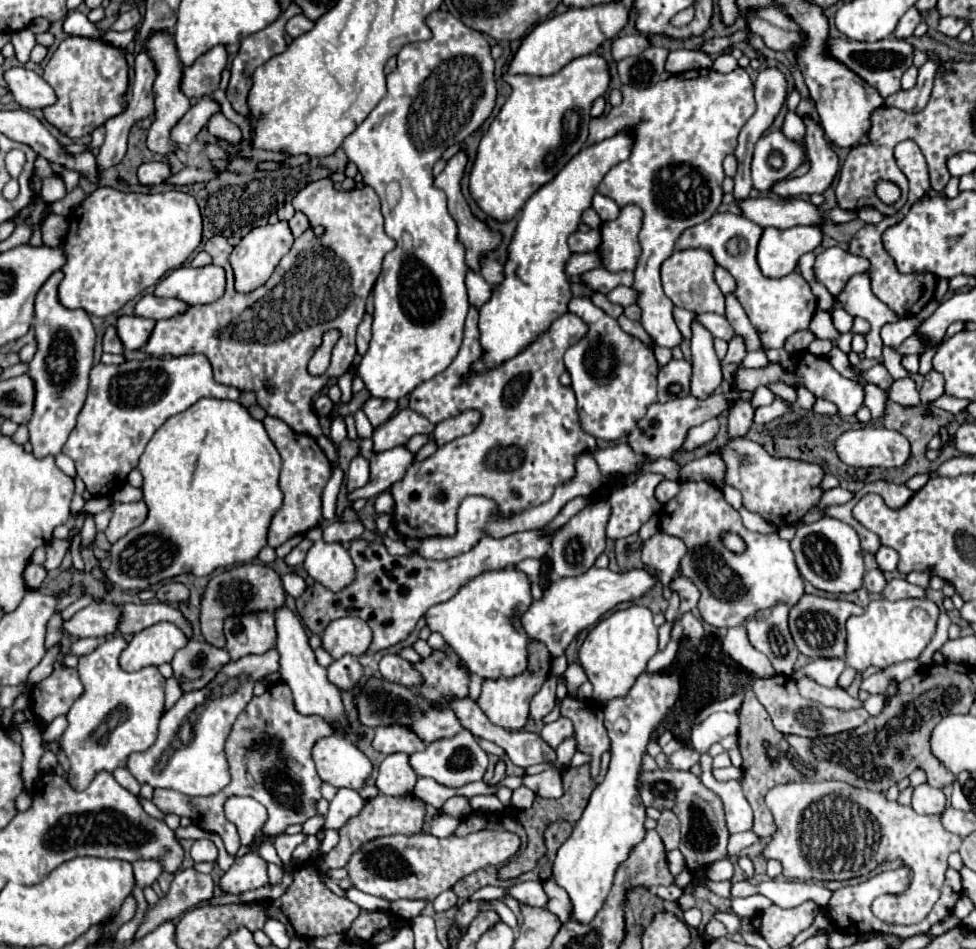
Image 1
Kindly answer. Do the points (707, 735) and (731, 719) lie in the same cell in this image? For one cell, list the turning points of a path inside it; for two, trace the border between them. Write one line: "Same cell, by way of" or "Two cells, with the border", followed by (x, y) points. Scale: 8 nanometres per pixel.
Same cell, by way of (718, 725)

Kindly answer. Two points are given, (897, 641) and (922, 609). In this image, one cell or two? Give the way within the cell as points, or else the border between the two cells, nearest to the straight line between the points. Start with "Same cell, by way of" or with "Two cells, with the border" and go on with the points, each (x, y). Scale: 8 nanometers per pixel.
Same cell, by way of (914, 627)

